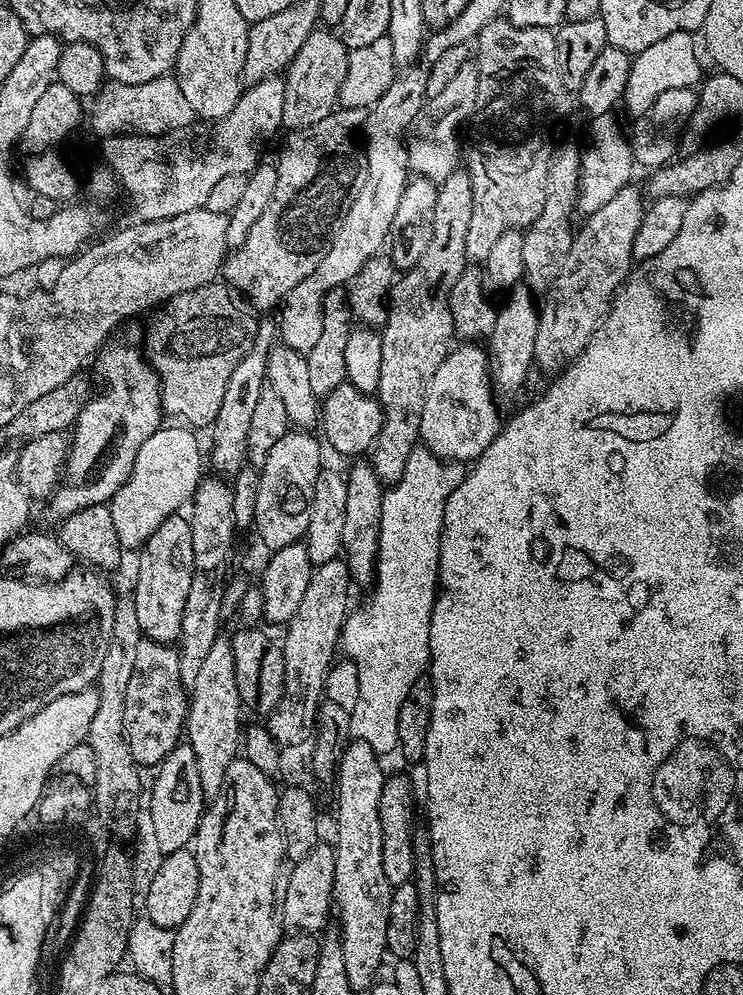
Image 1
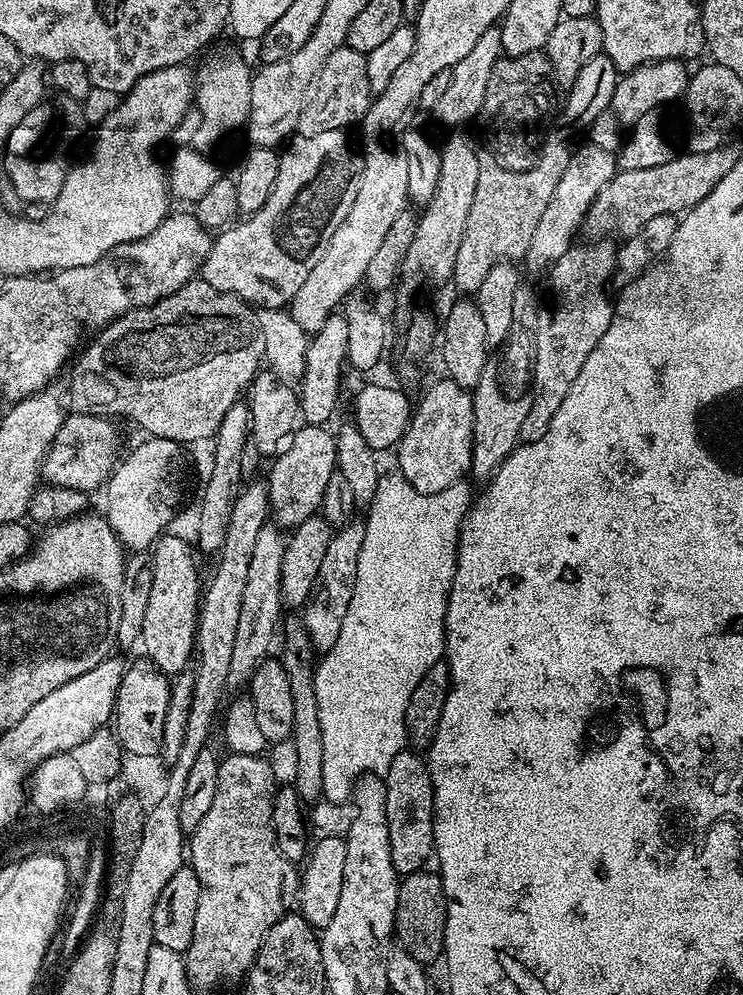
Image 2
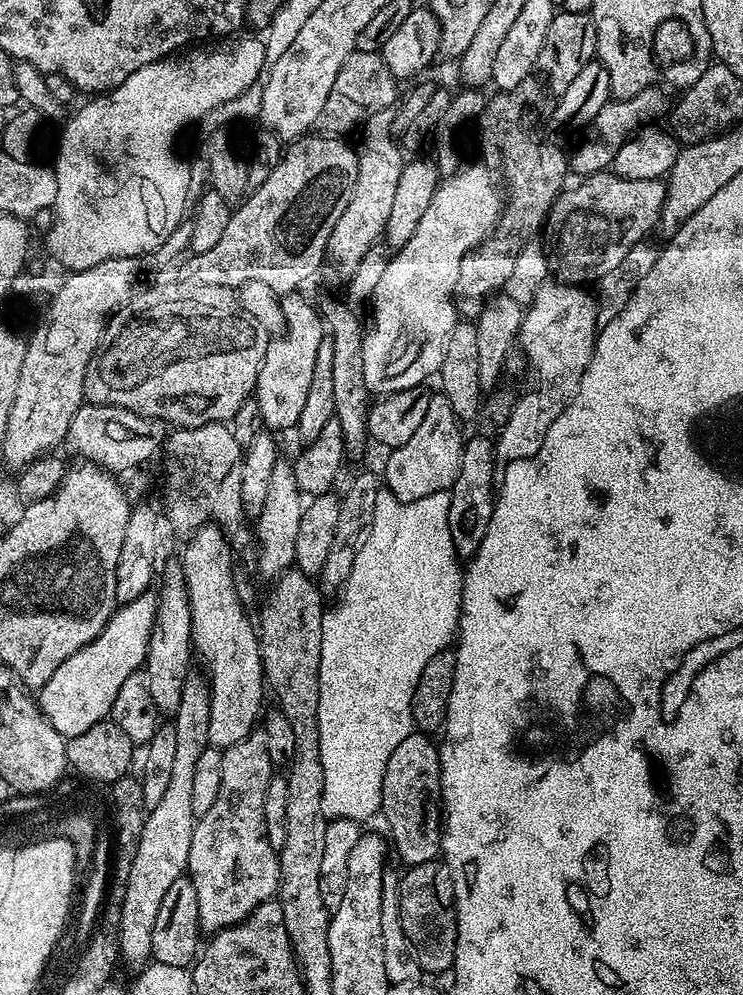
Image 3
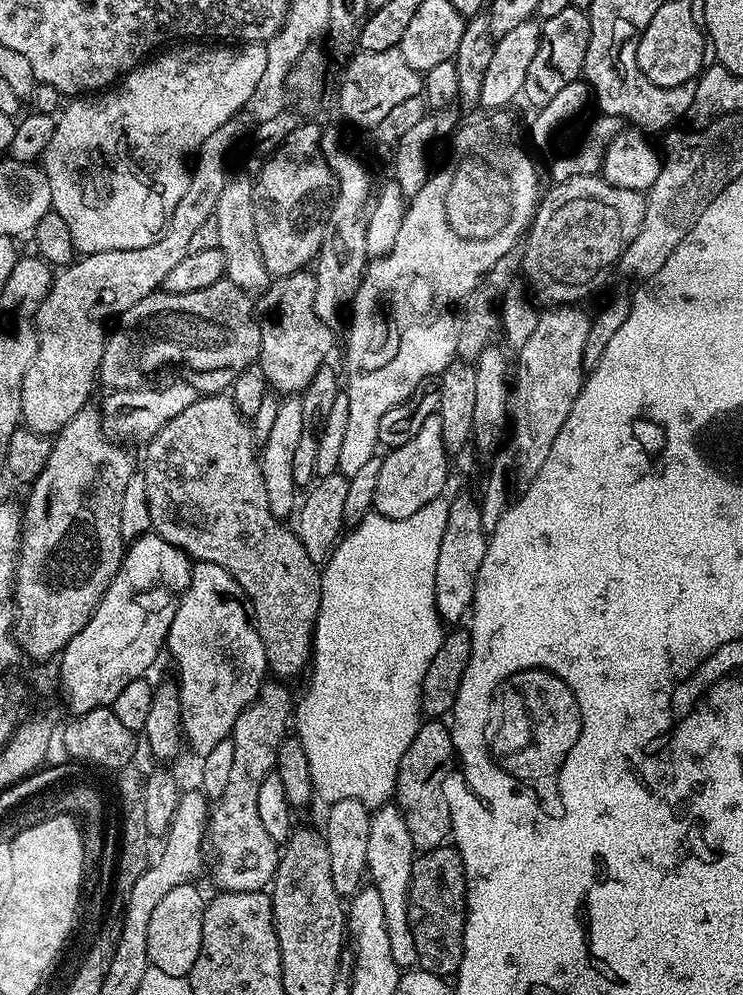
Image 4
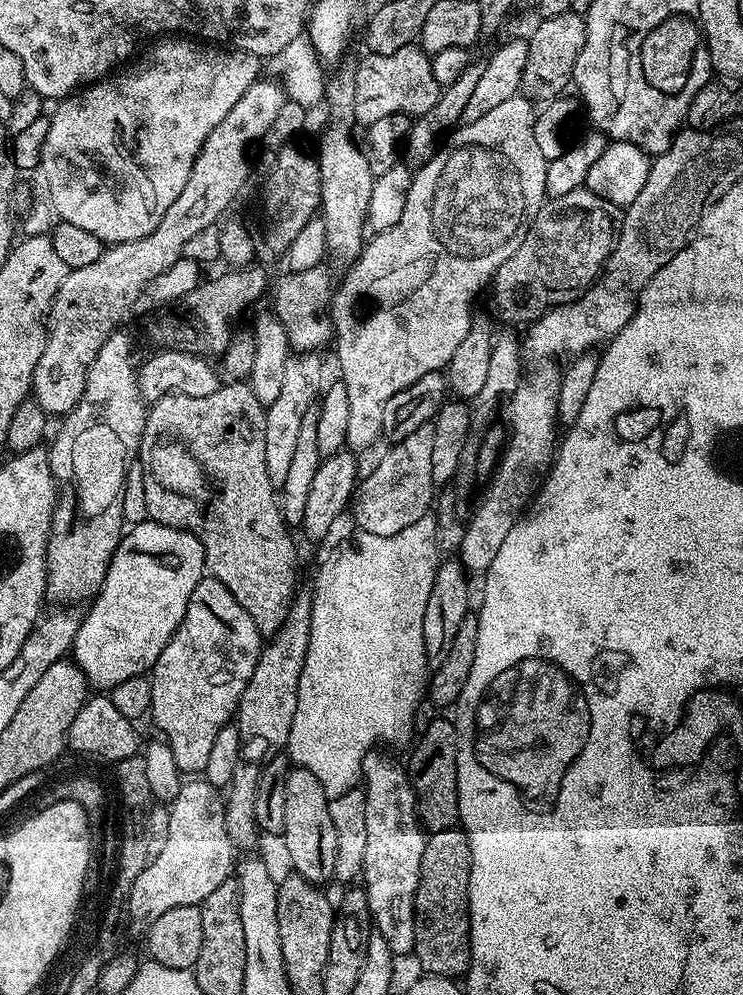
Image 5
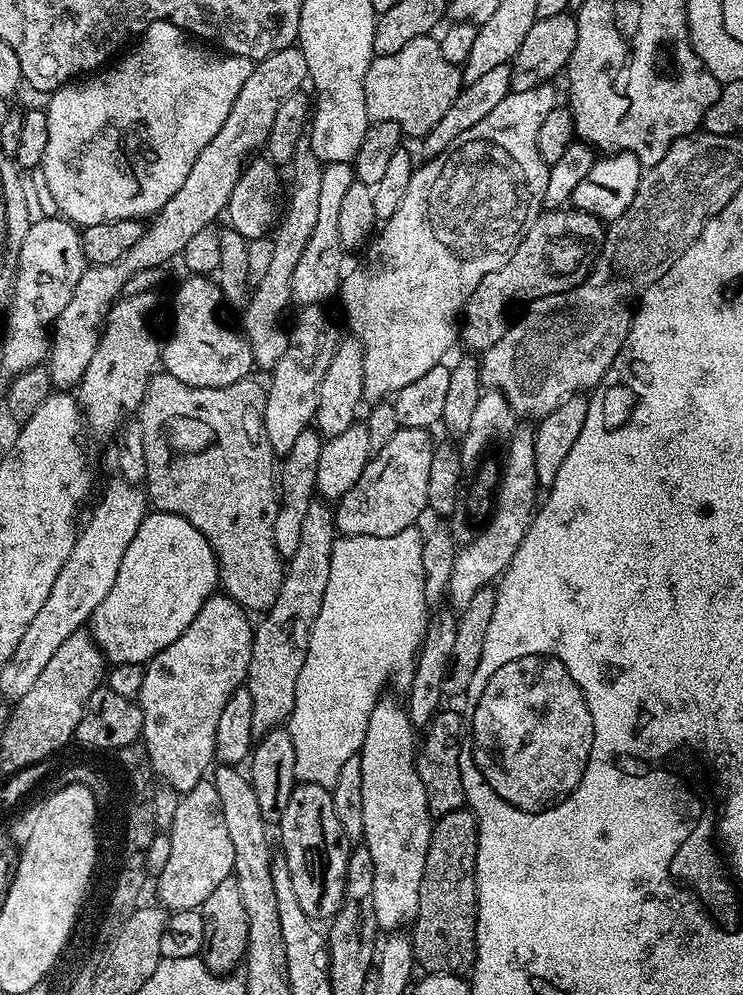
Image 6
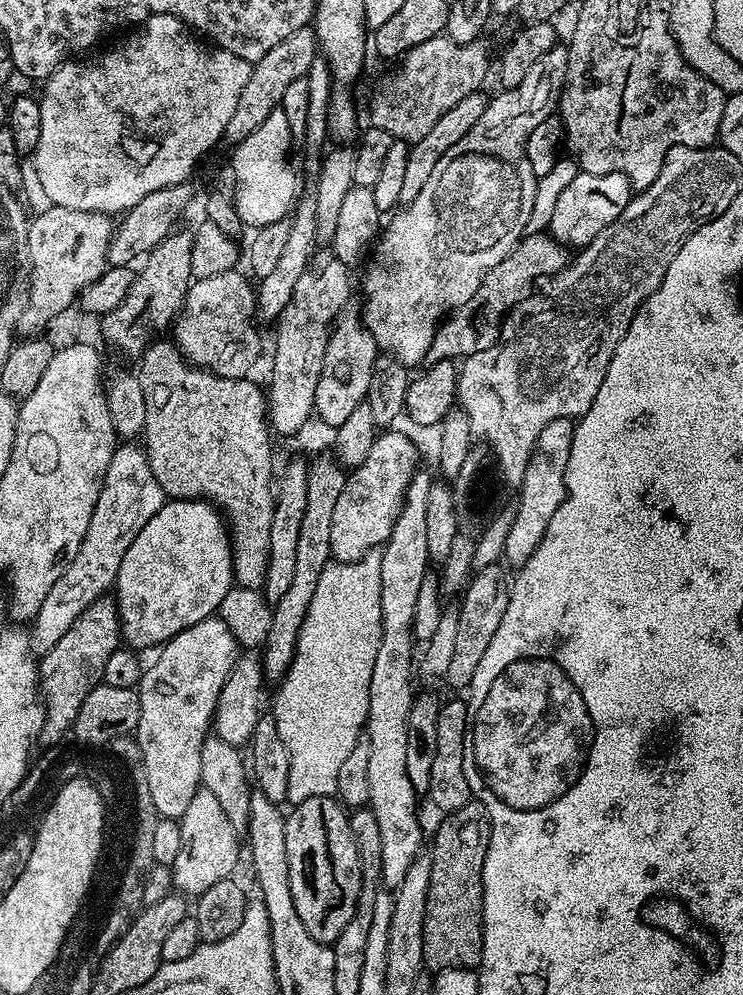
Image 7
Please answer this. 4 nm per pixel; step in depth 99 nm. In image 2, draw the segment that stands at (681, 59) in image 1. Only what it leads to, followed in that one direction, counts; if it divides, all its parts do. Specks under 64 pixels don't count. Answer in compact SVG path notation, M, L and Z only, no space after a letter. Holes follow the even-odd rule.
M655 60L652 64L643 64L635 68L633 72L623 73L616 81L614 98L598 114L598 118L590 125L591 143L599 148L606 149L607 152L615 153L623 145L627 135L632 131L632 127L642 118L642 114L663 109L663 104L668 104L671 100L679 101L688 89L689 69L681 61L675 60Z

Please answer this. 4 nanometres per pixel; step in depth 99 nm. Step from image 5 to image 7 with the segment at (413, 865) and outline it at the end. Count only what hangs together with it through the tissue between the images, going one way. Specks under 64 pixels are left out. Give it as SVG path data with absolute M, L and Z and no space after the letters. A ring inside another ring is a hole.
M424 470L413 476L390 538L379 553L382 638L368 683L366 739L370 742L370 798L367 807L372 809L382 834L382 880L388 886L398 886L422 852L420 820L416 817L418 794L414 786L410 786L410 774L406 774L406 734L414 699L414 602L418 602L418 590L430 569L426 546L426 498L433 483L433 477L428 477Z

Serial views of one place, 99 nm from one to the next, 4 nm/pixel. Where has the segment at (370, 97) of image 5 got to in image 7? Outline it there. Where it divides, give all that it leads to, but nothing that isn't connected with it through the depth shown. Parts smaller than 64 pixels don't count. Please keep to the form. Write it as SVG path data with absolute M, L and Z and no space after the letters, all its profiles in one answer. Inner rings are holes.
M441 34L430 38L430 42L422 42L422 46L414 46L414 50L407 52L399 61L400 69L381 86L380 93L373 98L371 127L386 130L393 140L402 140L409 146L426 138L434 122L438 122L438 118L442 118L450 106L458 106L462 98L485 87L483 84L488 76L488 52L482 45L480 42L459 44Z

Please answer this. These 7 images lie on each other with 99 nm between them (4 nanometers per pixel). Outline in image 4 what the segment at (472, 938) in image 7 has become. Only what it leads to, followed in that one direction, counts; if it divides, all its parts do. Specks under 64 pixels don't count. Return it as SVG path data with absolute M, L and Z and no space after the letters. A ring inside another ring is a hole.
M454 846L421 851L412 862L412 881L408 891L408 921L418 946L417 965L423 971L455 977L462 962L464 949L464 914L468 883L464 877L464 863Z

